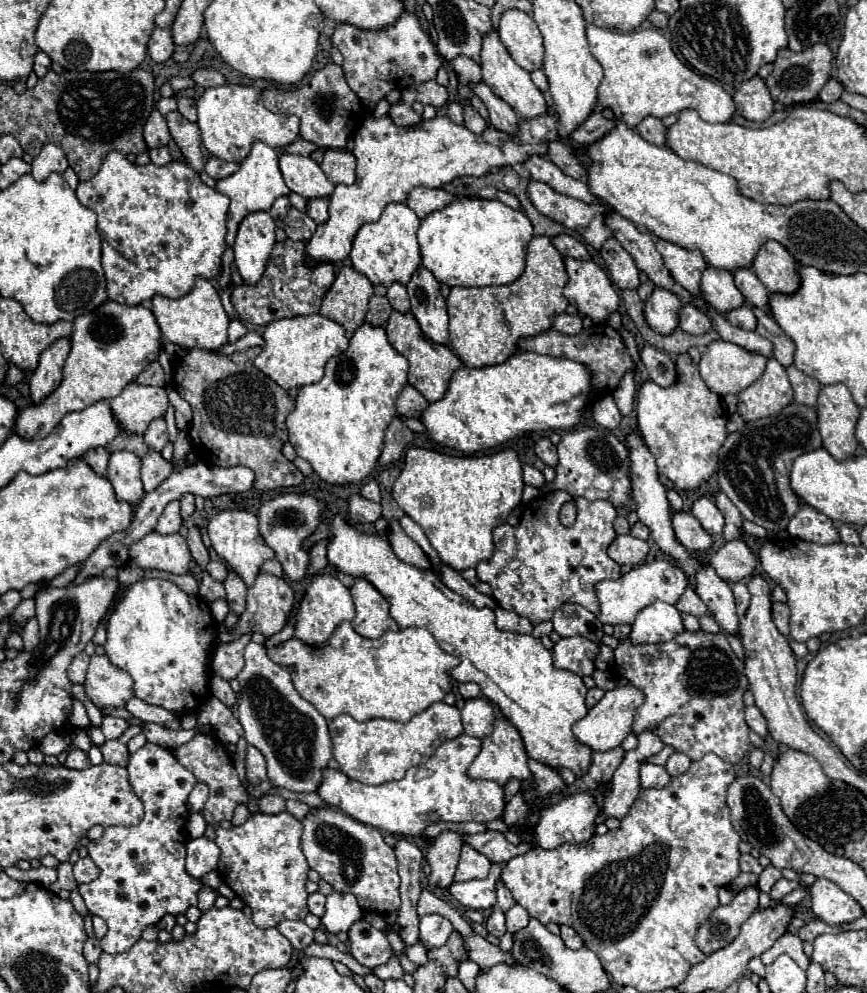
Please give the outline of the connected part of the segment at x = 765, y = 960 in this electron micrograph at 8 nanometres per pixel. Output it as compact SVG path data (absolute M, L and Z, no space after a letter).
M784 934L784 936L780 936L776 942L774 942L774 946L770 948L770 950L766 950L762 956L760 956L760 960L762 960L762 964L764 966L768 966L768 964L772 964L780 954L788 954L800 968L808 968L808 964L810 964L810 958L804 954L804 950L802 950L802 940L796 936L796 934Z

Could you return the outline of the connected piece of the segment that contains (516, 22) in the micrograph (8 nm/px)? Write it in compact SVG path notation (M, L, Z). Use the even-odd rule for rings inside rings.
M506 10L500 18L498 36L506 46L508 54L514 58L514 62L522 66L526 72L542 68L542 34L534 24L532 16L520 10Z

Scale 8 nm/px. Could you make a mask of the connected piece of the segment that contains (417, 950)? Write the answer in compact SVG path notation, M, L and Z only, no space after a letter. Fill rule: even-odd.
M418 942L414 944L414 948L406 948L406 956L414 962L414 964L420 964L424 966L428 962L428 950Z

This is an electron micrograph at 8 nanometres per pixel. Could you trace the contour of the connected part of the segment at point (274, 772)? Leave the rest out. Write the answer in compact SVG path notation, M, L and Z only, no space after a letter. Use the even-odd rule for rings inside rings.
M250 642L244 650L244 660L246 664L238 674L238 682L242 686L238 694L238 720L244 728L244 738L250 746L258 748L264 754L268 764L268 778L274 786L286 788L290 792L316 792L316 788L322 782L322 770L328 766L328 760L332 758L332 742L326 718L296 692L290 672L274 664L268 658L264 646Z

